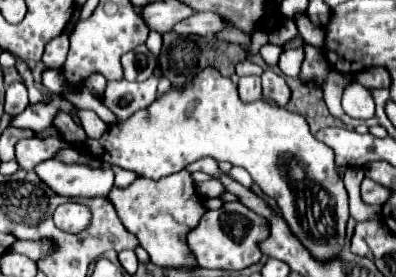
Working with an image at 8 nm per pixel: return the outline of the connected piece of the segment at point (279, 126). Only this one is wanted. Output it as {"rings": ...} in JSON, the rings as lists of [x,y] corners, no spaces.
{"rings":[[[204,68],[184,87],[172,87],[148,108],[108,126],[96,140],[86,138],[78,148],[88,150],[100,162],[110,162],[150,180],[176,174],[208,156],[242,166],[262,192],[278,202],[284,220],[314,256],[328,260],[344,248],[348,192],[336,174],[334,152],[312,136],[304,116],[264,100],[242,102],[238,86],[216,68]]]}

